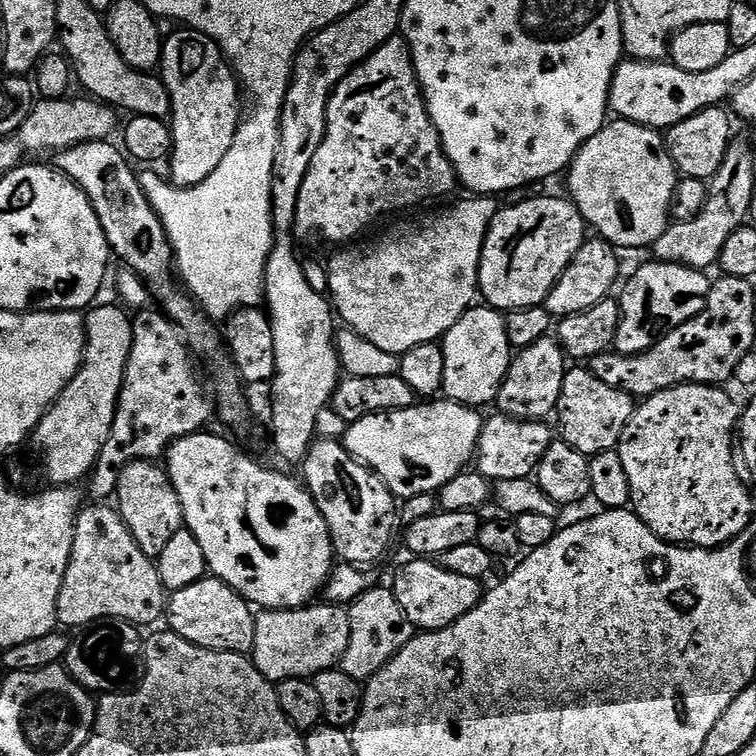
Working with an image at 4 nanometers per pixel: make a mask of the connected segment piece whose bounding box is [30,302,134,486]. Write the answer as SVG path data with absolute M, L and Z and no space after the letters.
M100 302L87 309L84 316L84 360L30 437L31 443L36 443L40 451L40 464L49 485L79 485L95 468L102 446L106 446L110 438L134 338L133 317L117 304Z

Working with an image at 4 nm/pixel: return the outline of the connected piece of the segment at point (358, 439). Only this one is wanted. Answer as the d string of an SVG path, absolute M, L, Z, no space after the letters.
M447 398L417 402L406 410L370 414L358 422L347 425L348 433L342 436L342 443L354 459L371 468L380 477L393 496L407 498L428 493L436 494L446 482L450 482L450 478L465 471L473 463L480 441L480 431L485 422L485 417L479 416L476 412L479 411L475 407L457 404L455 400Z

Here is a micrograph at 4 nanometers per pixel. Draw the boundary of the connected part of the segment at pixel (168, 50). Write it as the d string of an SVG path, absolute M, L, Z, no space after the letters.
M191 30L176 31L180 32L164 40L162 79L168 91L168 104L172 108L170 180L177 189L182 189L193 188L210 178L210 174L218 170L222 158L226 158L226 150L230 150L242 119L242 88L232 65L209 36Z

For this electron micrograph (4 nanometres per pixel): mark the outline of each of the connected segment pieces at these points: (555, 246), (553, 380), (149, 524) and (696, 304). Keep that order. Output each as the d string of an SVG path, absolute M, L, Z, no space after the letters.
M536 196L521 204L501 207L490 222L480 259L479 295L487 307L507 314L523 308L538 308L554 282L578 254L586 239L582 214L571 199Z
M545 338L534 342L534 346L519 349L513 355L512 364L508 368L499 394L496 395L495 407L500 407L497 409L503 415L512 416L515 420L547 421L555 413L565 371L564 349L555 338Z
M135 460L119 469L119 473L115 507L126 522L134 542L138 542L142 554L153 558L160 556L162 550L166 550L170 538L184 528L184 511L182 502L178 502L176 485L159 463L147 460Z
M661 260L644 264L628 280L624 293L618 296L620 321L614 345L615 351L623 356L636 356L645 352L657 339L671 328L690 322L708 301L708 292L713 281L707 280L698 268L687 268L681 264L667 264Z

